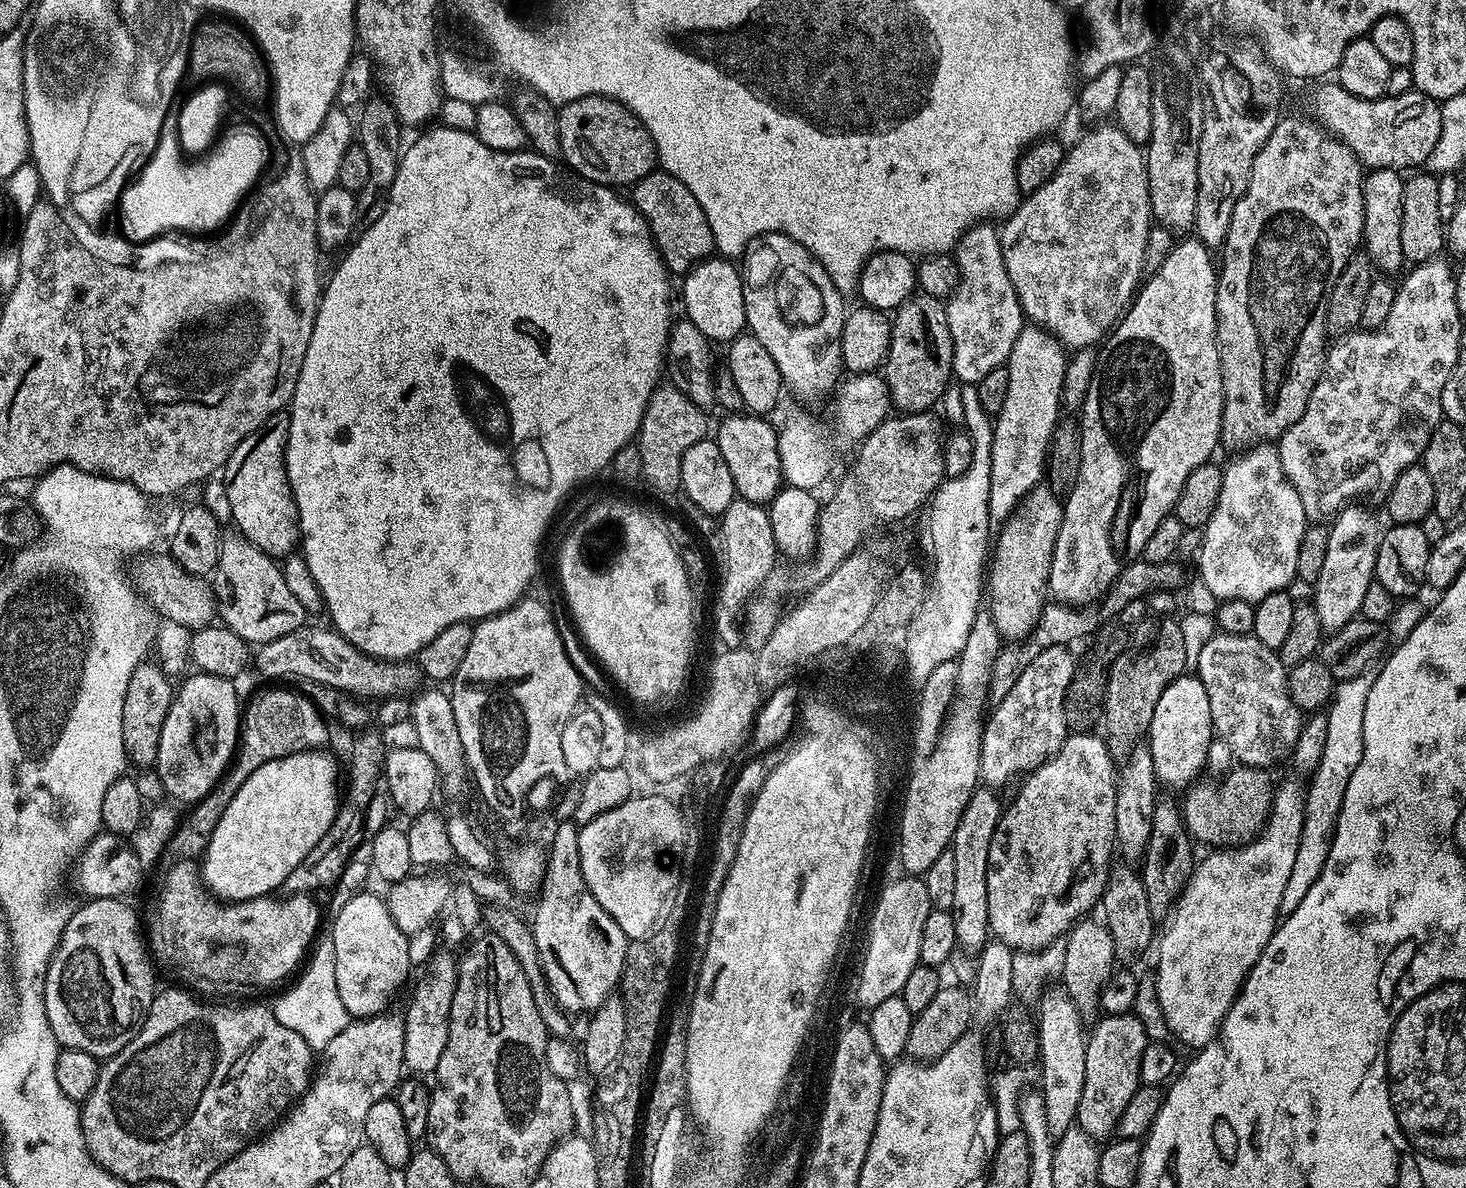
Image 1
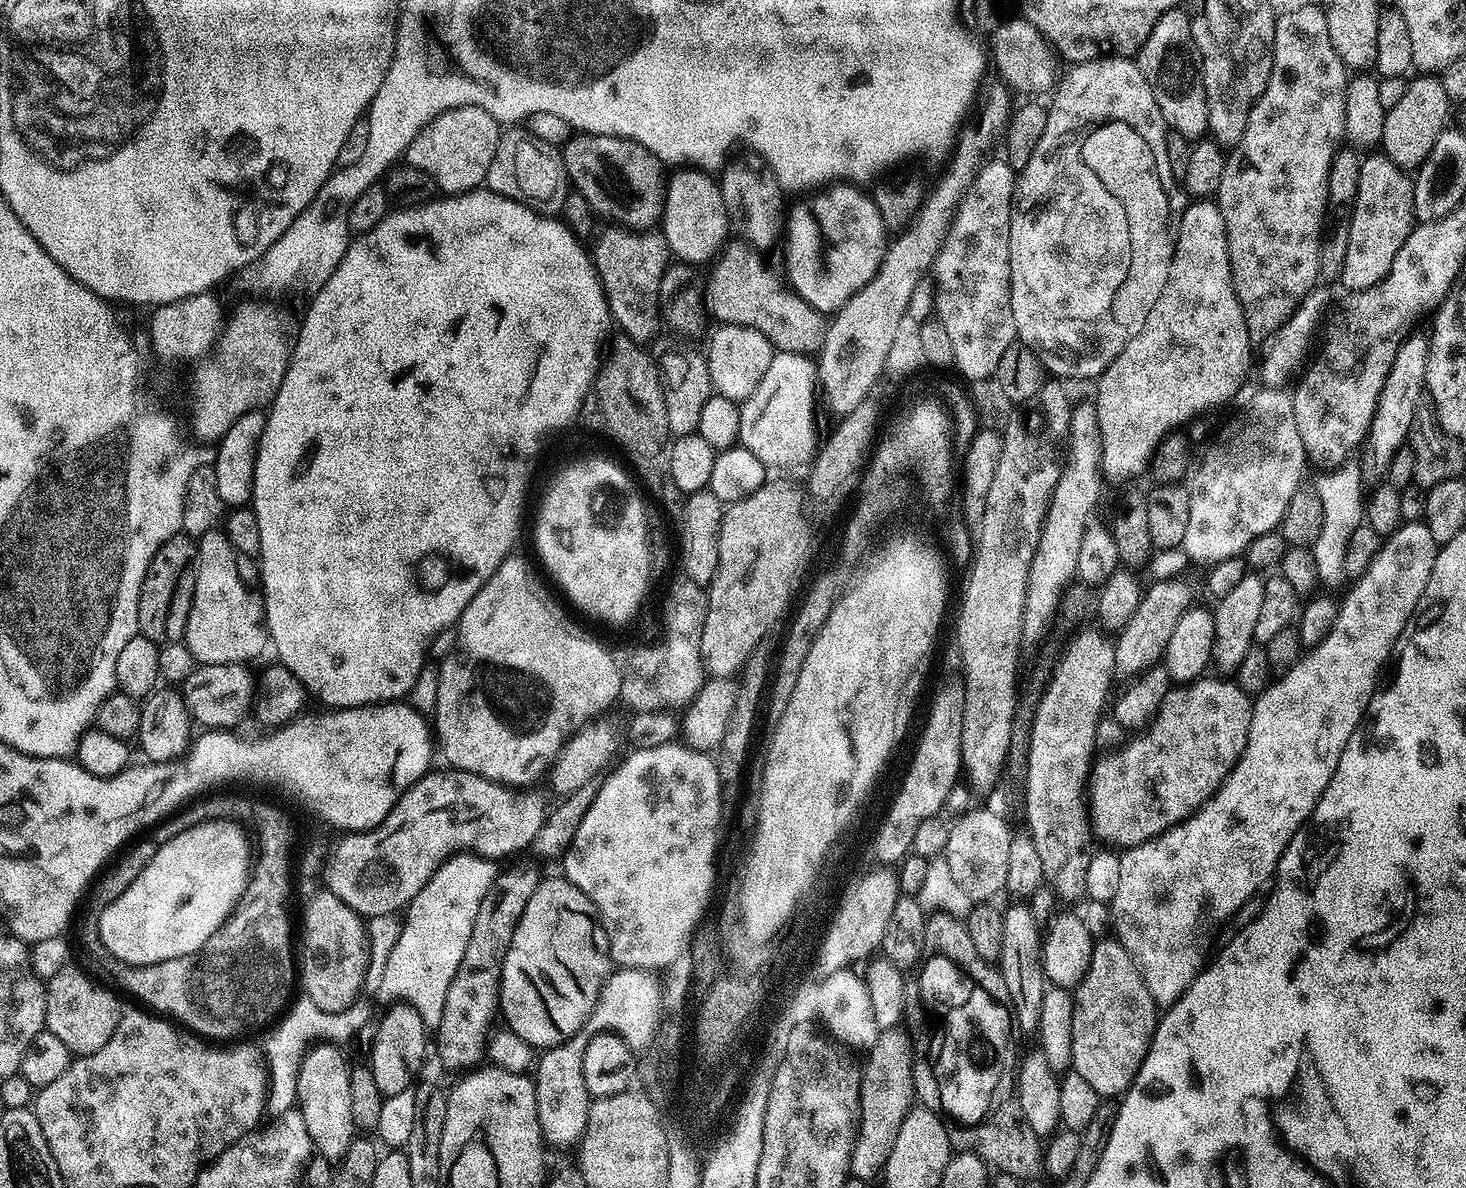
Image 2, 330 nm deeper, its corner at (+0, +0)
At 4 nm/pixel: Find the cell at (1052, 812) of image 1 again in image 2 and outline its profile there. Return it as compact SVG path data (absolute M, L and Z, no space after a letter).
M1178 575L1169 580L1157 580L1149 583L1143 589L1137 609L1133 616L1119 629L1115 637L1116 645L1116 670L1124 678L1131 678L1144 672L1145 669L1163 661L1166 646L1170 646L1170 638L1174 635L1174 629L1182 614L1186 614L1188 608L1193 607L1192 584L1184 580L1183 575Z

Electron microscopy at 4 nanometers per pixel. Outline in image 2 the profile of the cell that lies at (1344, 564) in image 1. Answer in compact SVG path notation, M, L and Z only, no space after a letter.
M1405 335L1398 346L1394 354L1394 362L1390 366L1390 374L1386 374L1386 382L1382 386L1382 394L1374 410L1374 418L1364 448L1366 456L1360 464L1360 474L1368 482L1380 482L1387 477L1394 454L1398 454L1398 450L1405 447L1410 426L1421 407L1420 395L1423 397L1426 392L1424 379L1426 378L1429 337L1412 335Z

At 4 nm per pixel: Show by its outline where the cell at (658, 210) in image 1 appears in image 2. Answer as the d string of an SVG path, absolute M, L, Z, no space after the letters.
M581 132L569 135L562 146L562 155L571 187L588 203L597 217L605 216L608 222L633 230L648 230L661 223L664 215L666 168L655 154L646 150L646 146L621 136L595 136Z

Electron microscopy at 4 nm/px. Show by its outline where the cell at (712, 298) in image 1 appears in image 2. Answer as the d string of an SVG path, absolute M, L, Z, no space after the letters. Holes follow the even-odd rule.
M676 170L667 177L662 231L669 253L677 261L707 265L729 239L730 221L719 183L703 170ZM709 259L709 260L708 260ZM708 260L708 261L707 261Z

